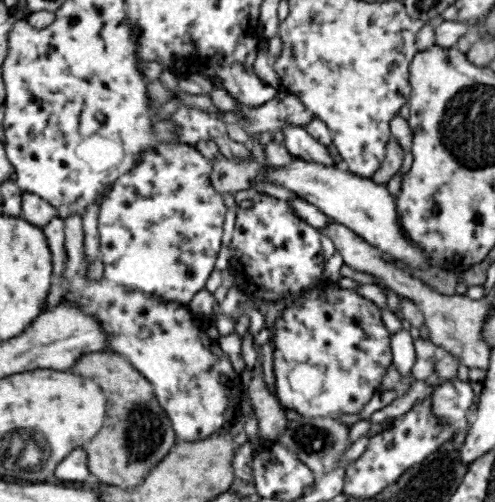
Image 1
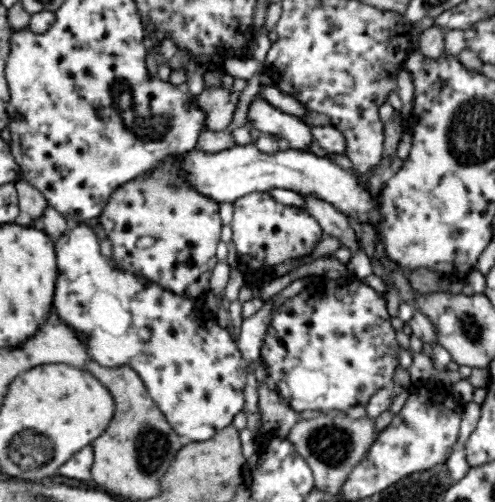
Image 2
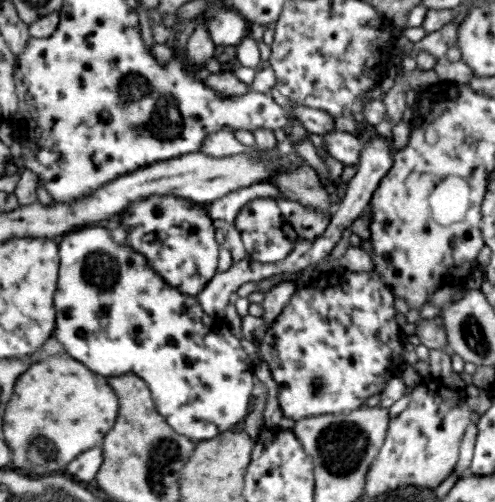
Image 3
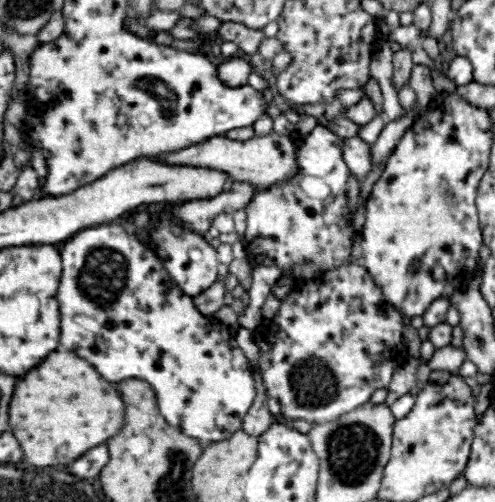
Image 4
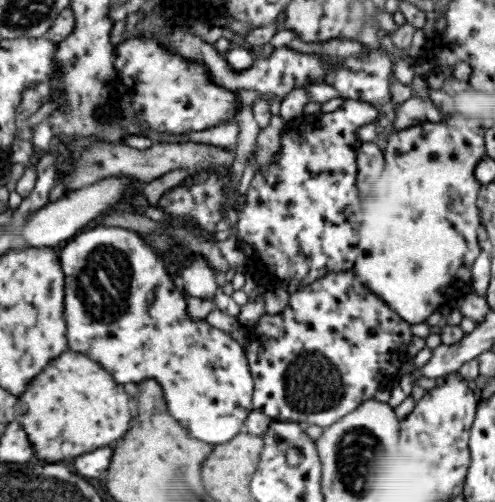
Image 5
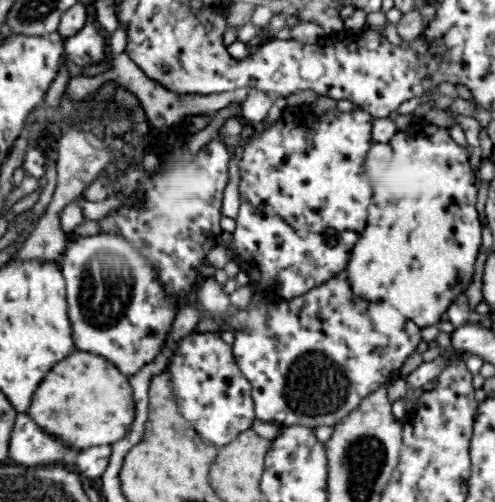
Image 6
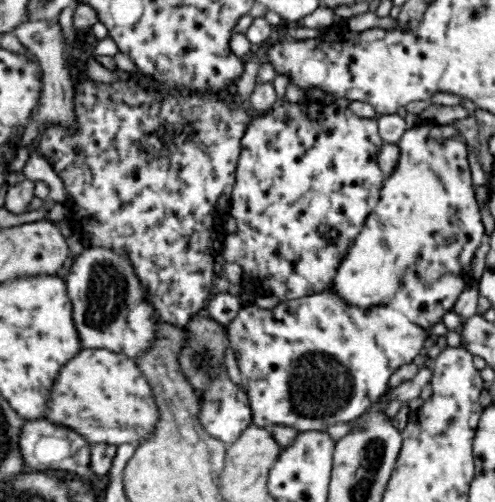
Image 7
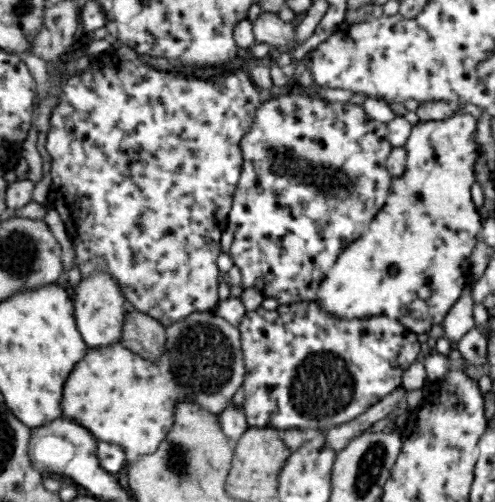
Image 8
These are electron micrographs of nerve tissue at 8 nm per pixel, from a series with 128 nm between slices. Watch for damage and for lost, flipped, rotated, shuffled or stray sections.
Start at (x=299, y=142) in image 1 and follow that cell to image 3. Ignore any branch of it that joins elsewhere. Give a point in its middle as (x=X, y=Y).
(x=94, y=104)

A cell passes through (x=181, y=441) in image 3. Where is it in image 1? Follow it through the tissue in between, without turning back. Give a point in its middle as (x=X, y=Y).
(x=139, y=435)

